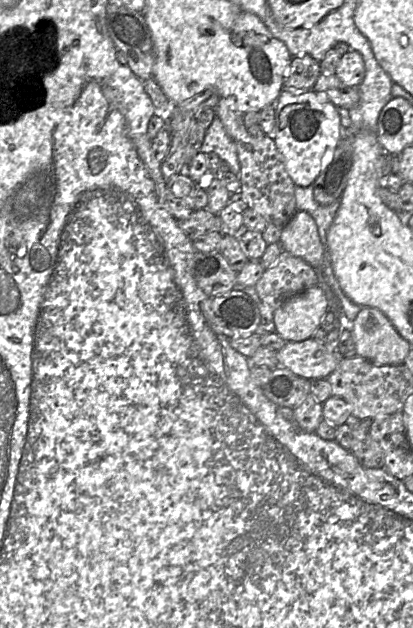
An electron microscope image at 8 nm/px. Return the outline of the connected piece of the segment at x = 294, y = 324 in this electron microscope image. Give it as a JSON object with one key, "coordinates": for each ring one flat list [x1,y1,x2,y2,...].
{"coordinates":[[319,286,285,300,274,311,275,331,286,342,312,338,328,310,328,300]]}

